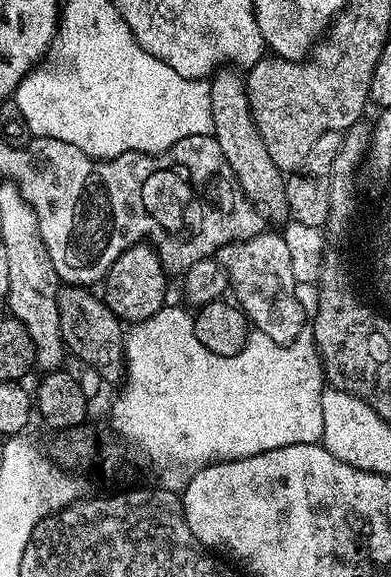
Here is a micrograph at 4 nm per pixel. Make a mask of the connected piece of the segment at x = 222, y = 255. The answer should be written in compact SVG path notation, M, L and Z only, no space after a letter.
M270 229L263 230L262 234L245 239L239 243L229 243L218 250L216 256L219 265L230 274L230 291L236 300L237 306L242 308L247 320L257 330L263 331L268 337L278 339L278 322L281 319L298 319L302 315L302 303L294 292L296 280L292 271L292 253L288 253L288 245L281 234L273 235Z

